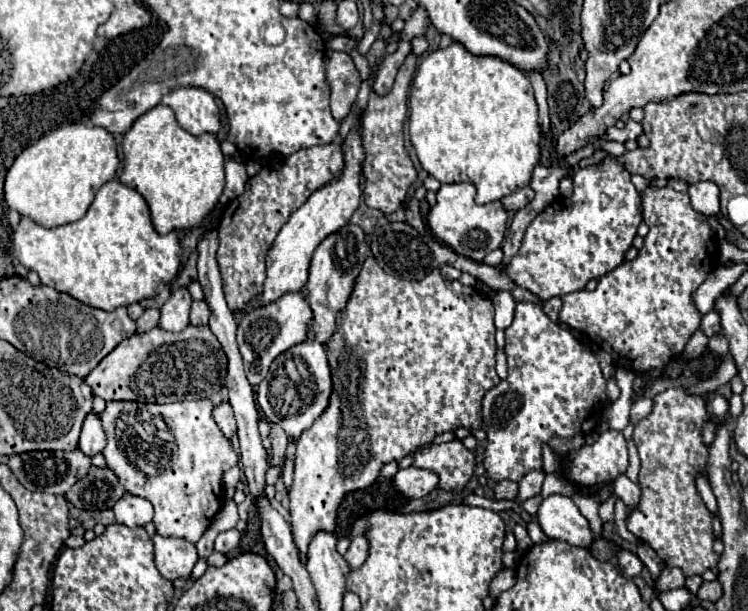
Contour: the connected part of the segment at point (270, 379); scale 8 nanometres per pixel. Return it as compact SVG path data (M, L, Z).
M306 339L286 349L286 353L278 355L270 365L268 375L260 383L260 393L256 395L256 403L260 405L260 411L270 423L278 423L288 435L294 437L294 443L288 445L286 451L288 459L282 475L286 489L290 489L292 485L292 471L294 471L292 457L294 457L296 441L302 435L302 431L306 431L312 425L312 421L316 421L322 415L322 409L326 409L326 401L330 399L330 389L332 389L332 381L330 381L330 367L326 361L326 349L314 339Z

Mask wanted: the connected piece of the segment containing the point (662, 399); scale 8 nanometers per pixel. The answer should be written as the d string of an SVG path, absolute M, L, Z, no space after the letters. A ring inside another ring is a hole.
M670 387L658 393L652 405L652 413L644 417L634 427L634 443L640 455L640 475L638 487L642 491L640 505L628 515L626 527L634 533L640 541L646 541L668 567L680 567L686 577L702 575L706 569L718 571L718 555L712 551L714 535L712 535L712 515L702 503L702 497L696 489L696 477L706 469L708 461L708 445L702 441L702 427L708 421L706 401L702 395L692 395L684 387Z

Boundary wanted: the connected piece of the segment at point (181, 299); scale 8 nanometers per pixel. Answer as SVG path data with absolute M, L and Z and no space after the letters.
M178 289L170 295L170 299L160 309L160 321L158 327L164 331L182 331L188 327L188 315L190 315L190 303L192 297L188 289Z

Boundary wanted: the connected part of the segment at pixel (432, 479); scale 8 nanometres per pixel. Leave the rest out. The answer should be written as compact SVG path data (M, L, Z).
M408 467L398 469L398 473L392 477L392 491L408 497L408 499L420 499L428 495L438 485L438 475L426 469Z

